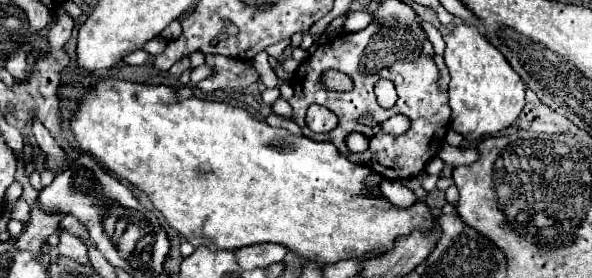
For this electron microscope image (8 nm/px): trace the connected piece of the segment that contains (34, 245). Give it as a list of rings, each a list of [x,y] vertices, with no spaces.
[[[32,207],[30,213],[30,221],[26,223],[24,233],[16,239],[16,247],[24,247],[26,251],[32,251],[34,255],[40,255],[42,245],[46,243],[46,239],[58,231],[60,219],[66,214],[48,215],[44,211],[40,211],[38,207]]]

